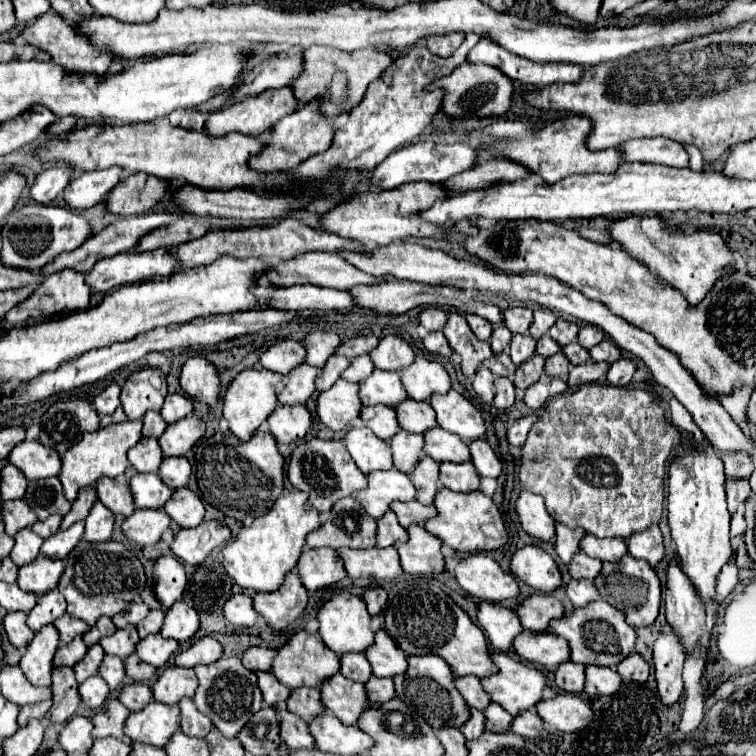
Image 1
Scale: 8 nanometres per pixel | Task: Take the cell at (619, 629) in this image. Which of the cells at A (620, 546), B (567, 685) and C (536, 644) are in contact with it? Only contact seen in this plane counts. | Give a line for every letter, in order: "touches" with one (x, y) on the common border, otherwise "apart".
A: apart
B: touches (577, 662)
C: touches (565, 639)

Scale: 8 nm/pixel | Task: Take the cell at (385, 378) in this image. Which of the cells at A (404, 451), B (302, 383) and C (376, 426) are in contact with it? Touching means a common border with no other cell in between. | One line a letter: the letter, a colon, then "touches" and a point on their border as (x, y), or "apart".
A: apart
B: apart
C: touches (380, 405)

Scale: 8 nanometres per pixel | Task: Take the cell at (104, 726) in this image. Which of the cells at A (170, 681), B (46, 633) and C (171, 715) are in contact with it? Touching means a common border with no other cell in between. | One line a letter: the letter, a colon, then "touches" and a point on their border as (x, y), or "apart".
A: apart
B: apart
C: touches (123, 728)

